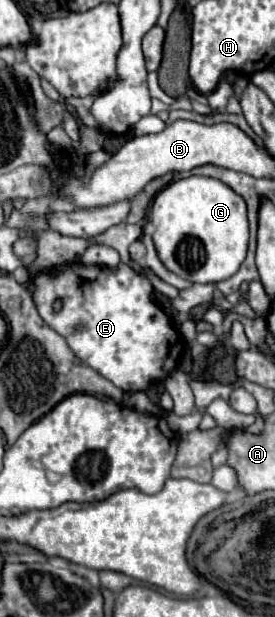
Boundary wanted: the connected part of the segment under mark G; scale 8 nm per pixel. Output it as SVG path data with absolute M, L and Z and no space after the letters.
M189 176L171 182L155 196L149 220L155 224L153 242L161 262L167 266L167 270L189 282L209 284L227 280L245 260L249 244L247 204L217 178Z

